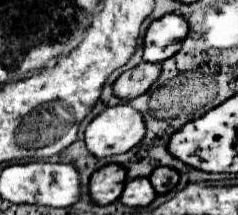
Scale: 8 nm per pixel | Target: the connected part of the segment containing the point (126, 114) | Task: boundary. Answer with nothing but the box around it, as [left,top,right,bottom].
[85,105,145,159]

